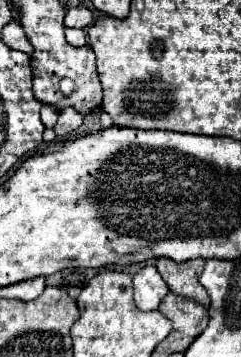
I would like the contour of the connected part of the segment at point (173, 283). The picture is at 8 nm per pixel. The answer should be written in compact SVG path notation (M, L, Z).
M160 257L156 261L158 273L170 285L170 291L176 295L198 299L204 307L210 305L210 297L204 287L200 287L200 267L204 271L204 259L190 259L184 263L176 263L168 257Z

